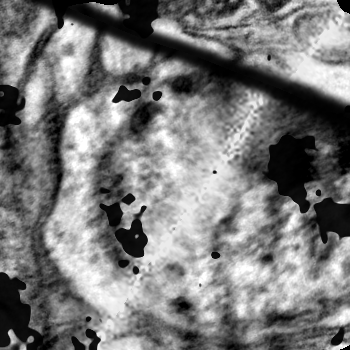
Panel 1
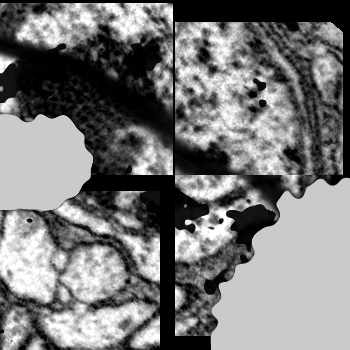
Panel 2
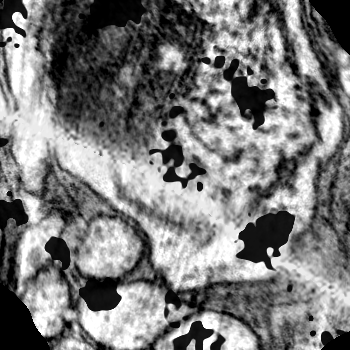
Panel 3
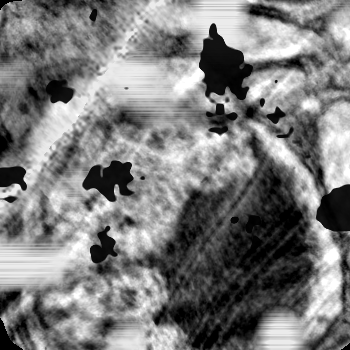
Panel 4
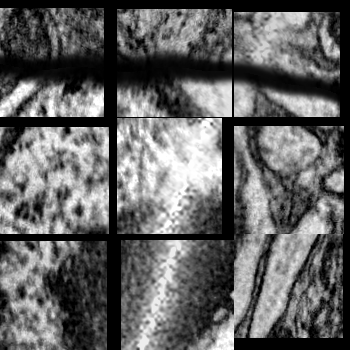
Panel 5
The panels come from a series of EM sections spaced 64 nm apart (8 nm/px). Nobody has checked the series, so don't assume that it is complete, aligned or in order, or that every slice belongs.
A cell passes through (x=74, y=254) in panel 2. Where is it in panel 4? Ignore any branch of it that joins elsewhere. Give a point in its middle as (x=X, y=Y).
(x=273, y=89)

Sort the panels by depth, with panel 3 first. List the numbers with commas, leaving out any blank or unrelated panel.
3, 5, 4, 1, 2

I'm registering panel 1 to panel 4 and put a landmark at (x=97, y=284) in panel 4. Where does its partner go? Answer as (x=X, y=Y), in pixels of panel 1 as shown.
(x=283, y=259)

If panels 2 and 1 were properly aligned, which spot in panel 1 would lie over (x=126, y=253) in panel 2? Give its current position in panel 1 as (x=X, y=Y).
(x=127, y=77)

